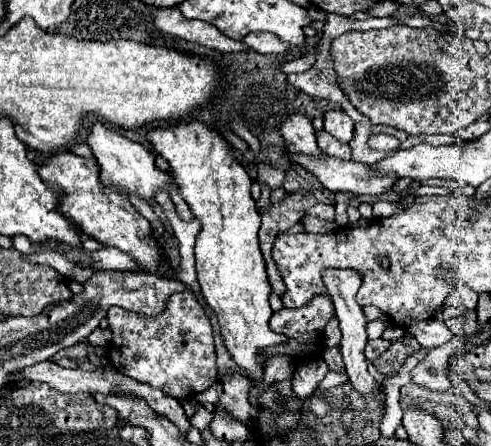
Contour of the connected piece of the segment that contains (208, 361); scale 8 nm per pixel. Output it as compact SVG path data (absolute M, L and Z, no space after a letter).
M190 290L170 296L166 312L158 318L138 316L124 308L112 306L108 310L108 324L112 330L108 356L112 366L124 376L150 384L176 400L192 398L218 382L210 318Z

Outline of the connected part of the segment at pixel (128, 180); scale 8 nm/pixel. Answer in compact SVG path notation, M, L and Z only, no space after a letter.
M94 122L92 128L90 128L90 134L86 138L96 162L98 162L98 168L100 168L100 180L104 186L108 186L110 182L116 184L122 192L126 194L140 194L144 200L148 200L150 196L154 196L160 188L168 192L168 174L166 172L160 172L154 164L154 156L138 142L132 142L128 140L126 136L122 136L120 132L116 130L110 130L106 128L102 122Z

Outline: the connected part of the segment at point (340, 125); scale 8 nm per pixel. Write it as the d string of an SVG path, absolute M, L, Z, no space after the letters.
M328 110L324 114L324 130L328 130L334 138L342 142L350 142L354 132L354 122L342 110Z

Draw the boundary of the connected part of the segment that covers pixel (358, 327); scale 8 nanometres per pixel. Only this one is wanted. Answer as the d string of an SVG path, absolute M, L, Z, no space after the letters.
M326 268L322 272L322 282L326 286L326 292L336 308L336 318L340 320L340 330L342 330L342 342L340 342L340 350L342 350L342 358L344 358L344 366L346 366L346 374L350 384L366 396L366 400L370 400L370 410L372 416L378 418L382 416L382 406L380 406L380 390L378 390L378 382L368 374L368 364L364 358L364 346L366 346L366 316L362 312L362 306L356 302L356 292L362 284L362 278L354 272L354 270L338 270L338 268Z

